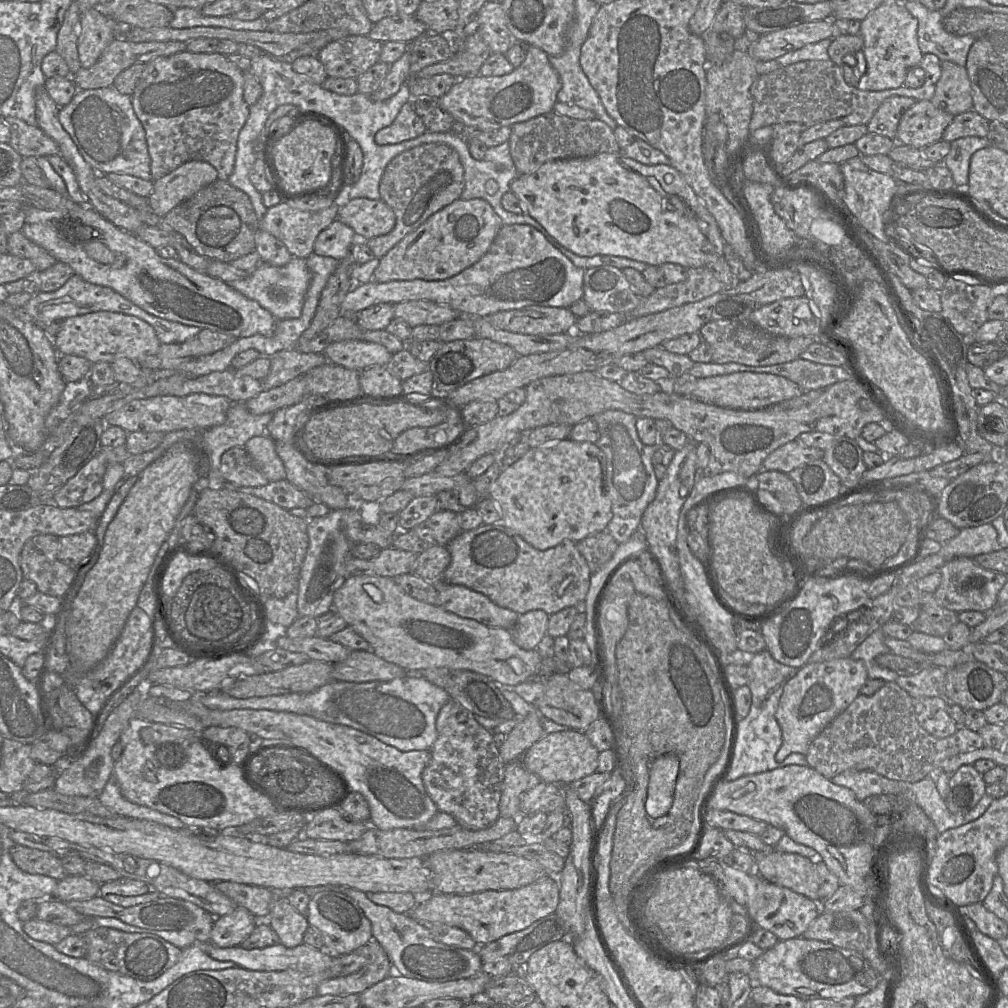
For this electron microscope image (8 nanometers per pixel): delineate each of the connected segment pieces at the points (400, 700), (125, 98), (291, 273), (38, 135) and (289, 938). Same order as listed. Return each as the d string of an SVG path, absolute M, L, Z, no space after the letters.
M409 674L391 681L331 681L310 693L290 693L248 699L234 698L226 693L194 696L196 701L212 710L271 710L308 715L321 721L340 724L369 734L402 752L430 750L437 739L436 719L449 694L420 674Z
M113 86L78 90L69 104L60 107L58 118L83 158L100 174L119 173L152 180L151 159L144 127L136 116L130 95L121 94Z
M292 257L281 267L261 262L246 278L227 284L245 297L256 301L277 320L298 319L302 314L305 295L310 284L310 272L306 259Z
M3 117L10 129L9 144L22 157L60 155L59 145L37 125L29 125L15 117Z
M274 894L270 912L265 920L275 931L279 943L287 948L293 948L303 943L303 936L309 927L306 916L300 914L282 894Z

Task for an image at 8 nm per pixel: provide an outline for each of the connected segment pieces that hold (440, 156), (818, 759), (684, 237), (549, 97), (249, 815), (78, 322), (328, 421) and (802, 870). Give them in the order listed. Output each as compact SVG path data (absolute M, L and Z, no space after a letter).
M425 143L398 154L386 166L379 184L381 200L395 214L395 226L388 234L363 241L376 258L382 258L431 215L458 200L463 189L464 169L452 147L443 143Z
M886 682L882 688L880 688L871 696L865 696L861 694L858 695L855 700L810 743L805 757L808 762L808 766L816 770L827 779L832 779L833 777L847 770L856 770L873 771L891 780L916 783L927 776L934 777L936 774L942 773L938 769L940 768L940 765L944 760L949 759L955 755L980 749L983 747L984 742L981 735L978 732L971 731L965 727L958 727L958 730L953 735L946 738L936 738L929 734L917 720L913 707L912 697L905 690L900 688L895 682Z
M620 151L600 153L586 158L574 158L548 161L536 171L519 175L510 184L510 192L516 195L521 202L523 212L531 216L545 230L567 250L578 256L591 257L595 255L611 255L629 258L647 265L661 266L664 263L679 264L685 268L705 267L708 263L717 261L724 256L725 241L715 218L695 194L678 170L671 165L645 165L631 158L625 157Z
M528 46L525 60L511 73L457 79L452 88L439 98L439 104L454 121L462 122L469 132L491 131L511 127L553 111L560 88L561 80L549 56L538 47Z
M134 717L122 732L119 743L123 753L114 762L113 775L123 797L132 803L176 817L188 828L209 827L222 831L278 812L268 798L252 790L243 781L237 764L216 752L220 749L219 745L204 741L202 732Z
M108 311L66 318L52 341L59 355L83 357L91 364L111 364L118 358L128 358L139 366L145 358L156 355L161 344L153 327L145 321L135 316Z
M405 402L389 405L359 403L336 407L310 417L303 428L302 444L295 446L309 461L315 458L338 459L357 456L389 455L395 439L415 427L432 427L446 419L446 406L414 406Z
M782 851L756 858L757 874L765 881L789 888L807 898L821 902L818 895L819 875L816 860Z

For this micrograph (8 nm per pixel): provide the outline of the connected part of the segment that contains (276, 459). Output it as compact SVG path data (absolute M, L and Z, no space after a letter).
M264 434L253 437L245 443L244 449L269 482L286 479L285 467L270 436Z

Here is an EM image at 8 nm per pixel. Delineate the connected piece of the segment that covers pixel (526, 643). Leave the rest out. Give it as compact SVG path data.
M531 610L519 616L511 633L514 642L524 650L533 650L547 634L549 615L543 610Z

